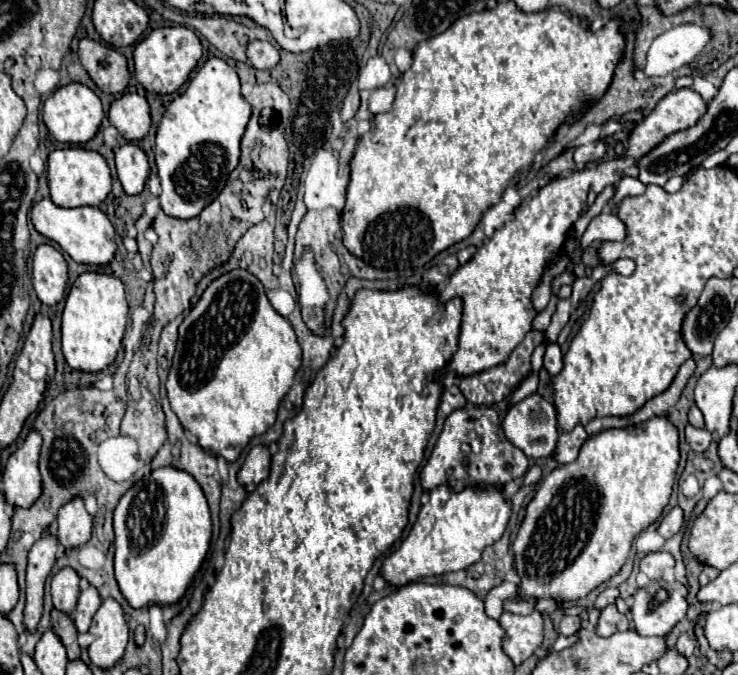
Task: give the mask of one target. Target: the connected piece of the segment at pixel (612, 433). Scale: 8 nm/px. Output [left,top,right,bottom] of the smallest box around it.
[512,417,678,601]

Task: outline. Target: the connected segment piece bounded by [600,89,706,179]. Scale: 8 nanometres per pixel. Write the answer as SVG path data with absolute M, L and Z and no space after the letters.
M674 89L670 91L664 99L658 101L658 105L652 109L650 115L646 115L636 127L634 131L630 133L630 139L628 139L628 147L626 147L626 153L618 159L612 159L612 161L600 161L604 165L612 163L610 165L610 171L616 171L618 179L622 177L638 177L638 159L644 157L648 151L652 151L654 147L658 147L668 135L676 133L676 131L682 131L682 129L688 129L692 127L706 111L706 103L704 99L694 91L694 89Z

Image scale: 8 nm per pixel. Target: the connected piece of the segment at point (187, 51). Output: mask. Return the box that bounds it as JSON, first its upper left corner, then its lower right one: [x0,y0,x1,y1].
[134,27,202,95]

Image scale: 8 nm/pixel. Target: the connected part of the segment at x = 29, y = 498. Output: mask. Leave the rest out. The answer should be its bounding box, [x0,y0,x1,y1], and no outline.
[2,429,42,507]

